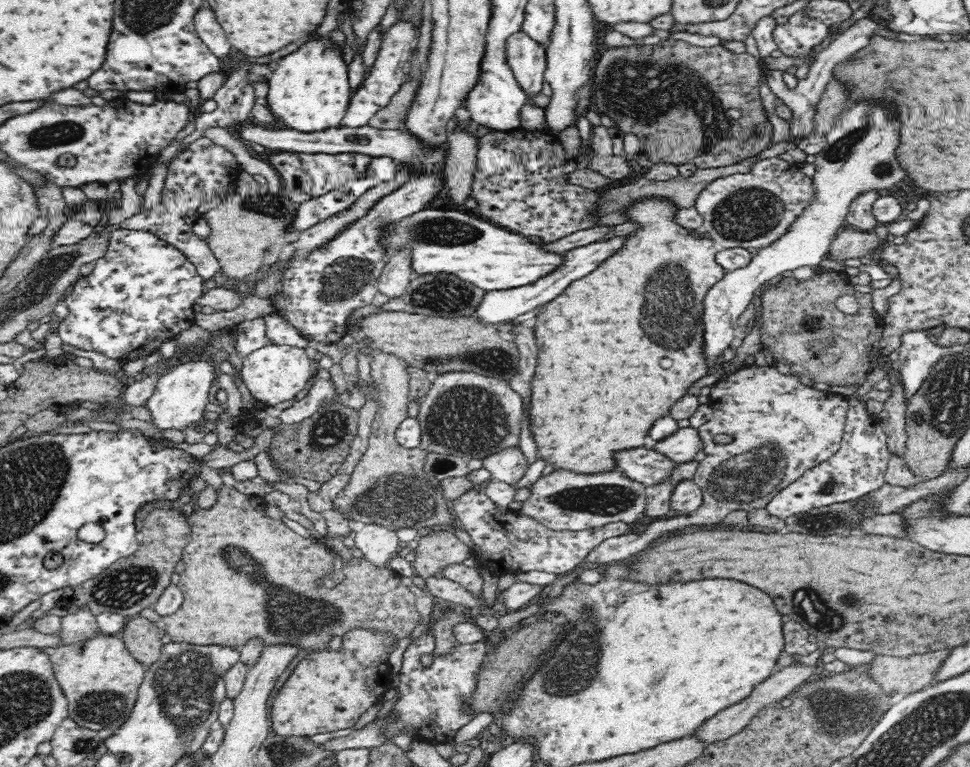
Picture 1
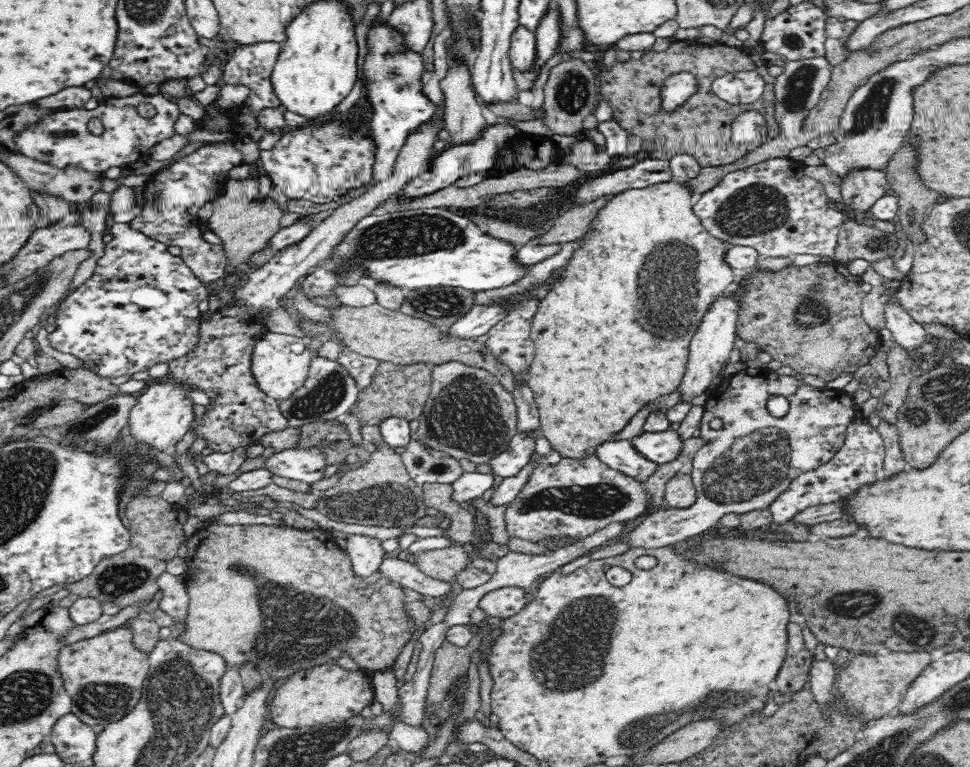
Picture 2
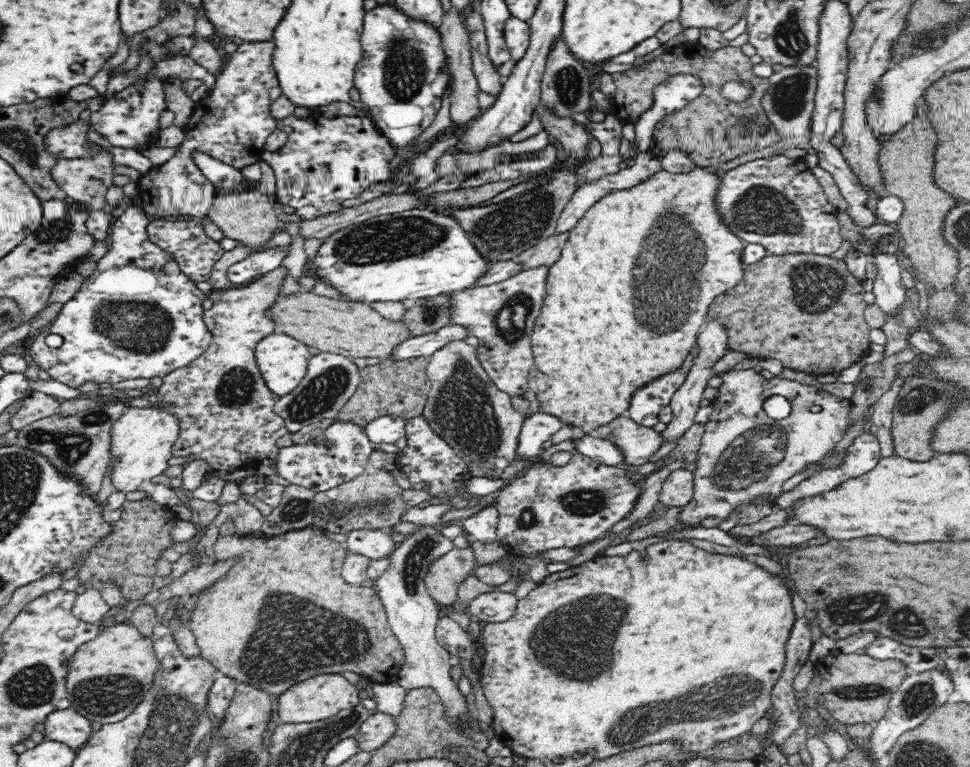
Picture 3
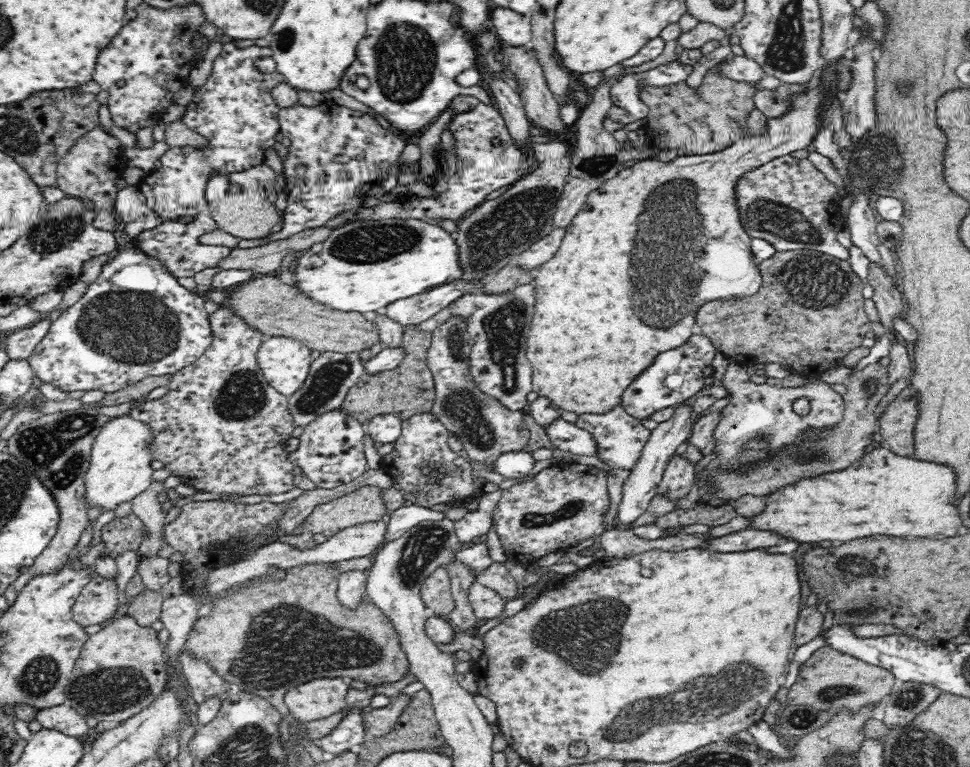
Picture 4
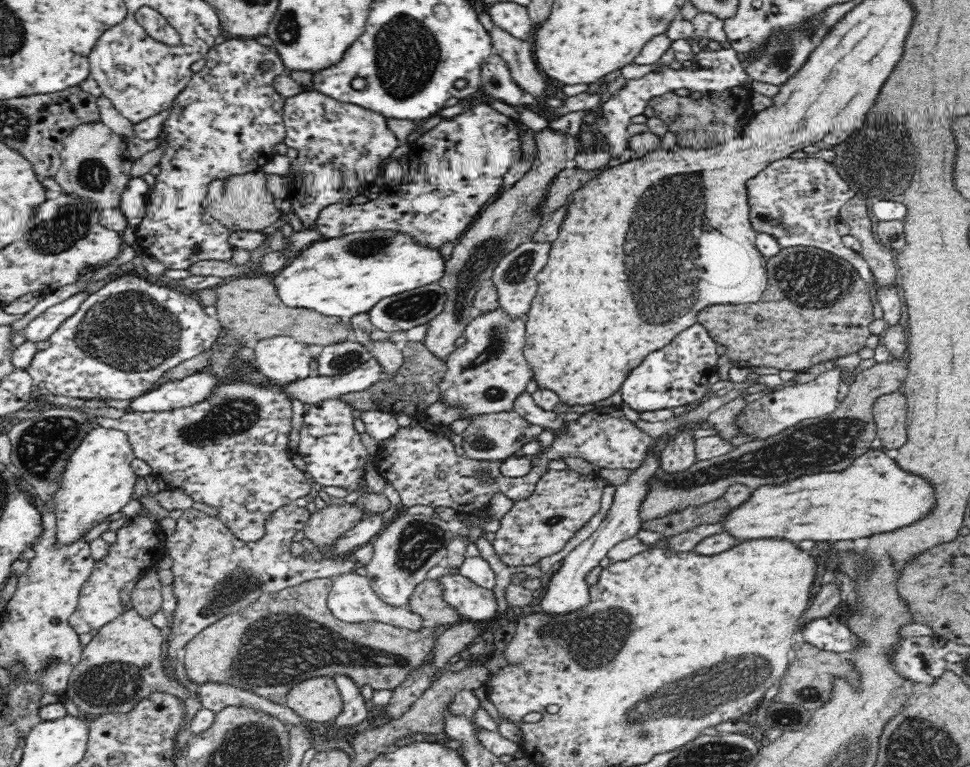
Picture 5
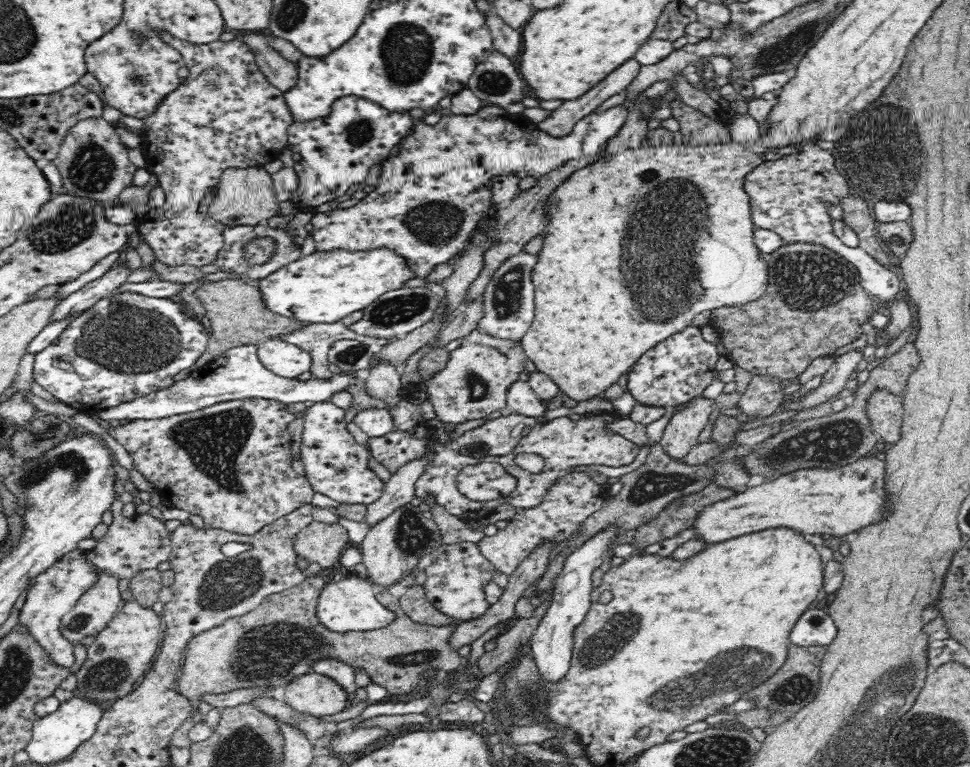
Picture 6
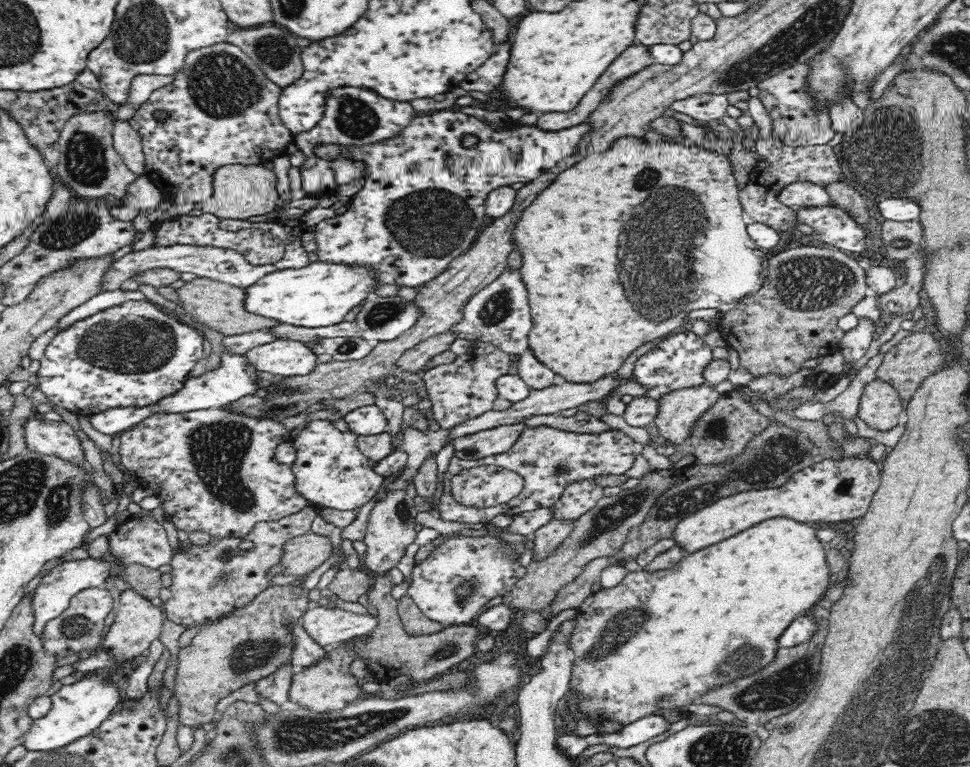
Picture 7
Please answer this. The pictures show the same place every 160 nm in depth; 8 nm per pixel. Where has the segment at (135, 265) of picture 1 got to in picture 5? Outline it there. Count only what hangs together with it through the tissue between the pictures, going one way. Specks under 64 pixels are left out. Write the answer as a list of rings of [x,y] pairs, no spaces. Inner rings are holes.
[[[142,176],[132,177],[126,185],[118,207],[126,217],[128,227],[136,227],[142,223],[150,202],[150,187]],[[120,273],[120,277],[111,281],[90,296],[80,305],[79,311],[65,320],[57,329],[48,337],[45,345],[40,346],[40,350],[33,356],[27,371],[32,377],[34,384],[38,386],[41,394],[58,394],[58,396],[69,396],[70,398],[82,398],[86,400],[134,400],[136,397],[146,394],[152,388],[158,386],[158,380],[166,376],[168,371],[171,371],[175,366],[183,363],[185,360],[194,358],[200,352],[208,350],[212,344],[215,344],[221,335],[221,326],[218,318],[211,317],[204,313],[203,305],[194,299],[194,296],[186,295],[176,289],[168,287],[168,285],[159,283],[147,282],[144,278],[138,275]]]

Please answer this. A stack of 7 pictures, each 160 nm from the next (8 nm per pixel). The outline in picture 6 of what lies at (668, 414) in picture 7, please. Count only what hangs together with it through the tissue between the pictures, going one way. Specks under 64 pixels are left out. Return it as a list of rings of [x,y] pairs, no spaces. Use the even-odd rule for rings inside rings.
[[[700,395],[684,404],[672,406],[671,416],[661,440],[666,455],[684,459],[696,444],[710,414],[715,409],[712,399]]]

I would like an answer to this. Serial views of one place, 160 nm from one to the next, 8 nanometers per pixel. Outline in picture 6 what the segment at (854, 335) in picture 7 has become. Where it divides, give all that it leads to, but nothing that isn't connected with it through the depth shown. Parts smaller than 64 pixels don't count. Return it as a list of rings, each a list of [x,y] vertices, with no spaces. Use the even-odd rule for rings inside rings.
[[[851,349],[842,355],[835,356],[830,369],[823,374],[820,387],[810,391],[800,400],[787,402],[785,410],[804,410],[805,408],[812,408],[816,404],[828,402],[828,398],[835,398],[836,394],[849,386],[848,377],[863,358],[862,350],[858,349]]]

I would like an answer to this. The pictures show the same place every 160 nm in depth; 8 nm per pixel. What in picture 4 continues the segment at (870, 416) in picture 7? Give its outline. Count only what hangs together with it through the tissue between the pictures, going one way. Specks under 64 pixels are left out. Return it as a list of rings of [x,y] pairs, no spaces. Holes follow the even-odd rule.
[[[906,387],[890,400],[888,406],[884,406],[884,412],[876,418],[879,422],[876,432],[882,436],[881,445],[897,456],[913,458],[914,422],[918,416],[916,398],[915,391]]]

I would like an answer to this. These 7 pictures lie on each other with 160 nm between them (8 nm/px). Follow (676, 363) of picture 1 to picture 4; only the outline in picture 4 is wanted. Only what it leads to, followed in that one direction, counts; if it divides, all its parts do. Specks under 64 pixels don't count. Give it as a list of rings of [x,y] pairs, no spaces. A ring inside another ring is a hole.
[[[853,48],[848,49],[840,60],[834,60],[832,64],[824,64],[810,82],[803,85],[800,93],[791,95],[790,108],[782,116],[766,118],[762,133],[753,136],[749,135],[740,140],[733,141],[730,146],[718,152],[708,152],[704,155],[678,154],[671,161],[664,162],[658,158],[642,159],[632,166],[619,171],[615,177],[605,180],[596,190],[592,190],[580,209],[580,212],[571,220],[570,226],[566,227],[566,233],[560,248],[552,258],[545,262],[535,273],[533,284],[535,286],[535,313],[532,316],[531,327],[529,328],[526,344],[526,356],[533,368],[532,391],[538,396],[549,398],[559,411],[576,412],[576,414],[600,414],[612,410],[621,402],[624,390],[636,376],[640,376],[652,360],[660,354],[672,348],[678,348],[684,344],[696,330],[695,318],[698,309],[707,302],[719,300],[736,300],[755,295],[763,285],[762,273],[759,269],[759,261],[756,260],[751,249],[752,237],[744,231],[740,218],[739,204],[736,196],[736,183],[740,177],[771,160],[780,156],[790,155],[791,152],[807,148],[813,143],[814,137],[823,127],[823,112],[830,103],[844,98],[850,86],[852,86],[853,70],[851,66],[855,63]],[[828,71],[828,80],[821,74]]]

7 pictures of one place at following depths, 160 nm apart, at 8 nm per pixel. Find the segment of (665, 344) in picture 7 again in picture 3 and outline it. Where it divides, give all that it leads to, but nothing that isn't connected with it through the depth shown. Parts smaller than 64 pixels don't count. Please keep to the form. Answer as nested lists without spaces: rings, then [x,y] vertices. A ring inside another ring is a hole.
[[[694,345],[686,354],[684,362],[678,368],[656,376],[648,384],[642,384],[630,399],[627,413],[629,417],[644,427],[651,428],[658,422],[659,412],[664,406],[669,406],[674,393],[684,384],[689,370],[693,367],[701,346]]]

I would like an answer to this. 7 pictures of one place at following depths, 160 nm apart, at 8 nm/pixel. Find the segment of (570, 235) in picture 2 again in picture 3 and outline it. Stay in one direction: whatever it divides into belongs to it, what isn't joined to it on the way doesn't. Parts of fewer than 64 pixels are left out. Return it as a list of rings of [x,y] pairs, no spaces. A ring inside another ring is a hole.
[[[569,232],[549,236],[532,248],[522,251],[513,259],[516,263],[520,263],[518,272],[538,267],[549,267],[554,264],[560,258],[560,252],[564,248],[564,242],[568,240],[568,235]]]

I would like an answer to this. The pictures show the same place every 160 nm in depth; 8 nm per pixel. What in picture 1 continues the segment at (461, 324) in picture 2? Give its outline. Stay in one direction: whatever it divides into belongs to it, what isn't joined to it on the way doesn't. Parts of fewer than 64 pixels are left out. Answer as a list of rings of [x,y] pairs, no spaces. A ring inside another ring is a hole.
[[[617,236],[605,241],[596,241],[584,246],[579,246],[565,252],[562,255],[562,264],[556,266],[556,270],[548,272],[546,276],[540,276],[532,284],[519,286],[518,288],[504,289],[503,291],[485,291],[482,302],[478,304],[474,317],[486,325],[498,326],[500,323],[512,320],[520,314],[526,314],[534,309],[544,306],[547,302],[560,296],[570,286],[572,281],[578,280],[592,270],[596,270],[616,248],[624,246],[624,237]]]

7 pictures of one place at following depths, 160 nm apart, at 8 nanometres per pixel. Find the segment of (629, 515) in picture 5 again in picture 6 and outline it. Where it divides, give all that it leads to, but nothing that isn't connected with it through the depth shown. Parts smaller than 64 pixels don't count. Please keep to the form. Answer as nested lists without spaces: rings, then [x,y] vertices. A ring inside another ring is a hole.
[[[608,527],[595,534],[590,541],[566,557],[562,573],[552,586],[553,597],[550,606],[538,628],[534,631],[530,643],[530,654],[536,663],[538,673],[540,673],[542,685],[544,683],[559,683],[559,680],[567,675],[574,648],[574,631],[585,619],[585,614],[590,608],[590,598],[593,591],[592,573],[607,559],[605,556],[607,555],[606,548],[616,538],[616,535],[616,531],[612,527]]]

